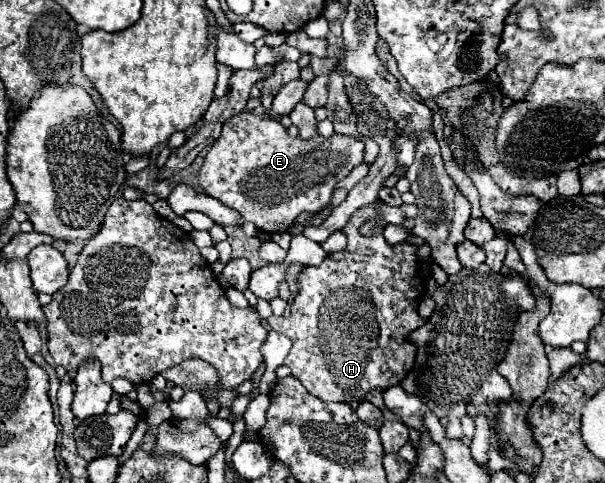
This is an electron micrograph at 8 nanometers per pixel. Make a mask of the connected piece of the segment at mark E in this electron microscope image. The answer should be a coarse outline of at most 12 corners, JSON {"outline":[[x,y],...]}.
{"outline":[[241,112],[205,156],[205,194],[287,232],[331,202],[363,142],[291,138]]}

